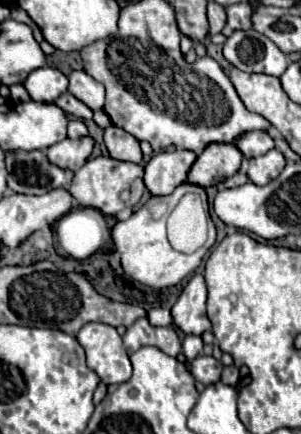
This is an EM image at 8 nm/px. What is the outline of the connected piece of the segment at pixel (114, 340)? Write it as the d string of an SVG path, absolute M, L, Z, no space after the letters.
M87 323L77 333L77 341L85 349L87 367L93 369L105 385L125 383L131 377L131 363L115 327Z

